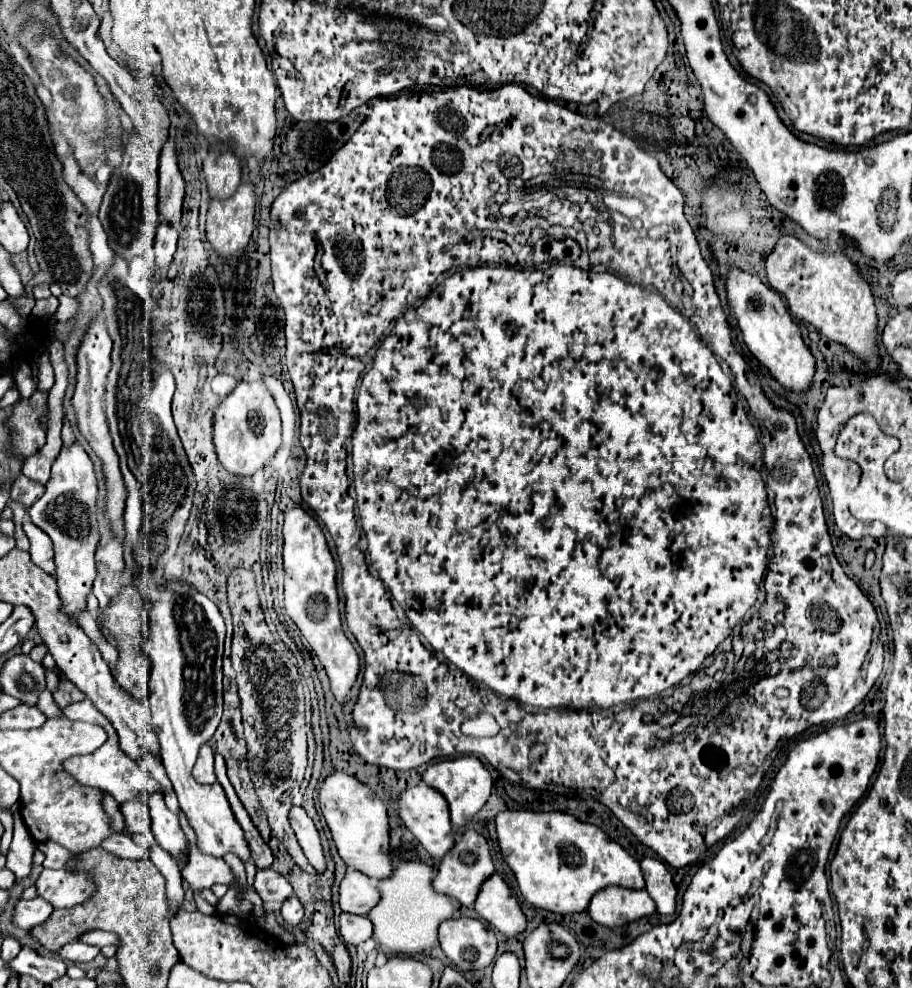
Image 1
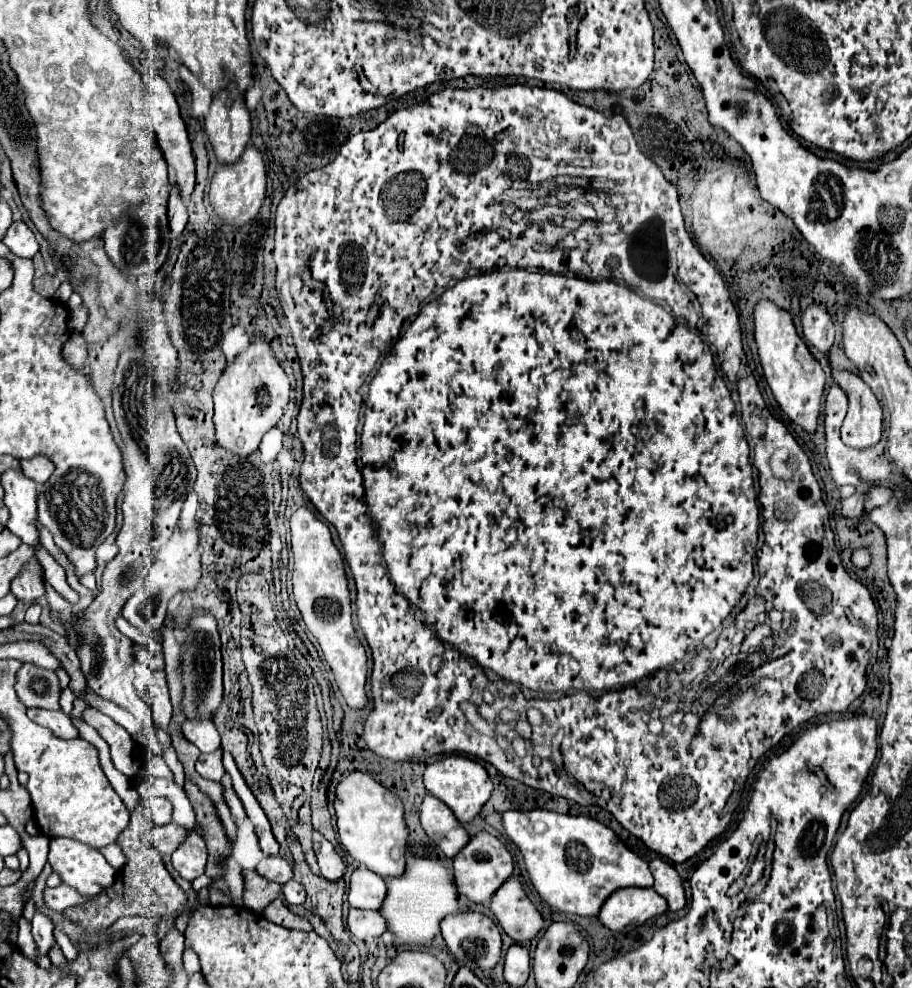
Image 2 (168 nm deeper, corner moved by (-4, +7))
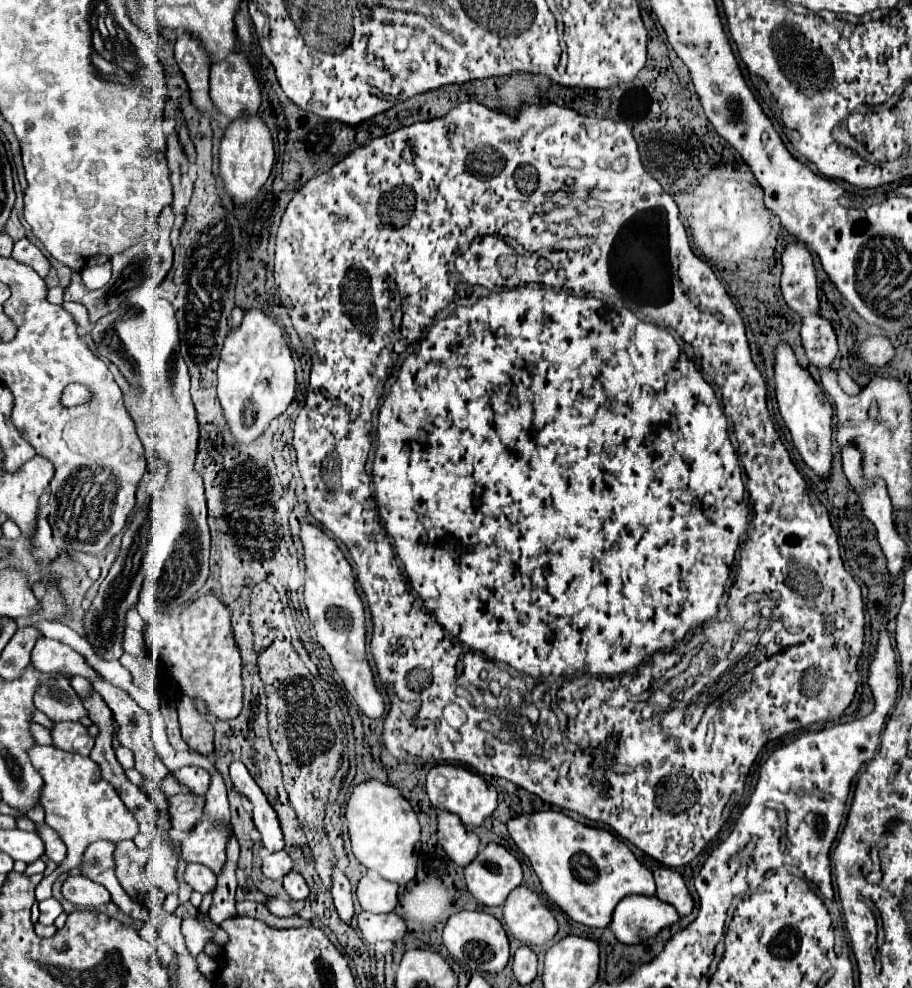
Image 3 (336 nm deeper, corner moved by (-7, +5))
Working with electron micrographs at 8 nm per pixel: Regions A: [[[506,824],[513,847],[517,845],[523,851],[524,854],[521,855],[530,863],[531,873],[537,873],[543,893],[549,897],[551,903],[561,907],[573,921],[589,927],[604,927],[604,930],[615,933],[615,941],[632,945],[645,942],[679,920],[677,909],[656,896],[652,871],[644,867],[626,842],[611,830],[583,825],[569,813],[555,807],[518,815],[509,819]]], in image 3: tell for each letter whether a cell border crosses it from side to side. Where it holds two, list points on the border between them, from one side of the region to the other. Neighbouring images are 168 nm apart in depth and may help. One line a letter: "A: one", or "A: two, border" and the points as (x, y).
A: two, border (655, 895), (627, 894), (614, 907), (610, 922), (607, 925), (608, 928)

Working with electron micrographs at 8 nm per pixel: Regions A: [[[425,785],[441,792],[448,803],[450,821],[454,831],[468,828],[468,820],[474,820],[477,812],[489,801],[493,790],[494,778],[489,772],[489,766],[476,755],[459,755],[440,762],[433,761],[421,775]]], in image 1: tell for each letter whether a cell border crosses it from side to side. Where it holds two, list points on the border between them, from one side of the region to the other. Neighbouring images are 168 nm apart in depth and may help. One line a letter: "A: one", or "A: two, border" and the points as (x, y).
A: one

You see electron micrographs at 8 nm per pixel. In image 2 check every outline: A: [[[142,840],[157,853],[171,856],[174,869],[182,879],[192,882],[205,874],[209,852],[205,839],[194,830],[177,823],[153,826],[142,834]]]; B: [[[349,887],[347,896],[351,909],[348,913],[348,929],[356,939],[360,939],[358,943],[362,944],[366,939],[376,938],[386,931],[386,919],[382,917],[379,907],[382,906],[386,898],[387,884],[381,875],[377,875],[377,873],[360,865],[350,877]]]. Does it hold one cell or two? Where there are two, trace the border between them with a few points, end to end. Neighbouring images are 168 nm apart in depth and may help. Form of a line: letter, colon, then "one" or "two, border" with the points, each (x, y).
A: two, border (190, 830), (181, 843), (171, 855)
B: two, border (351, 908), (365, 909), (378, 910)

